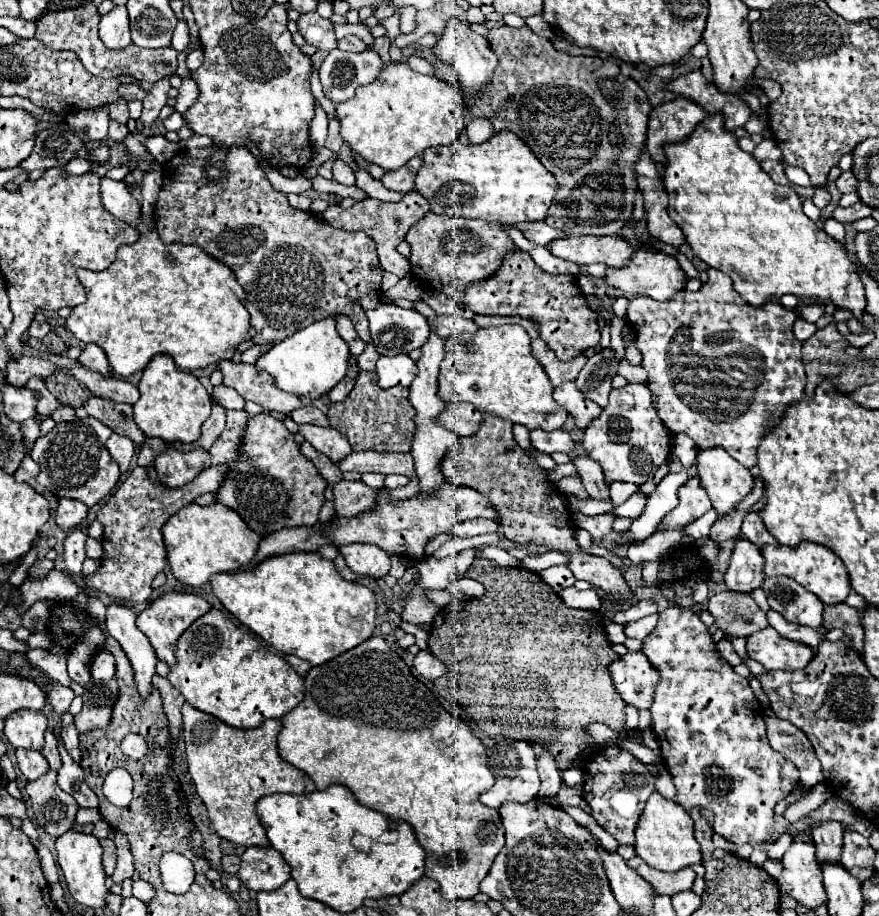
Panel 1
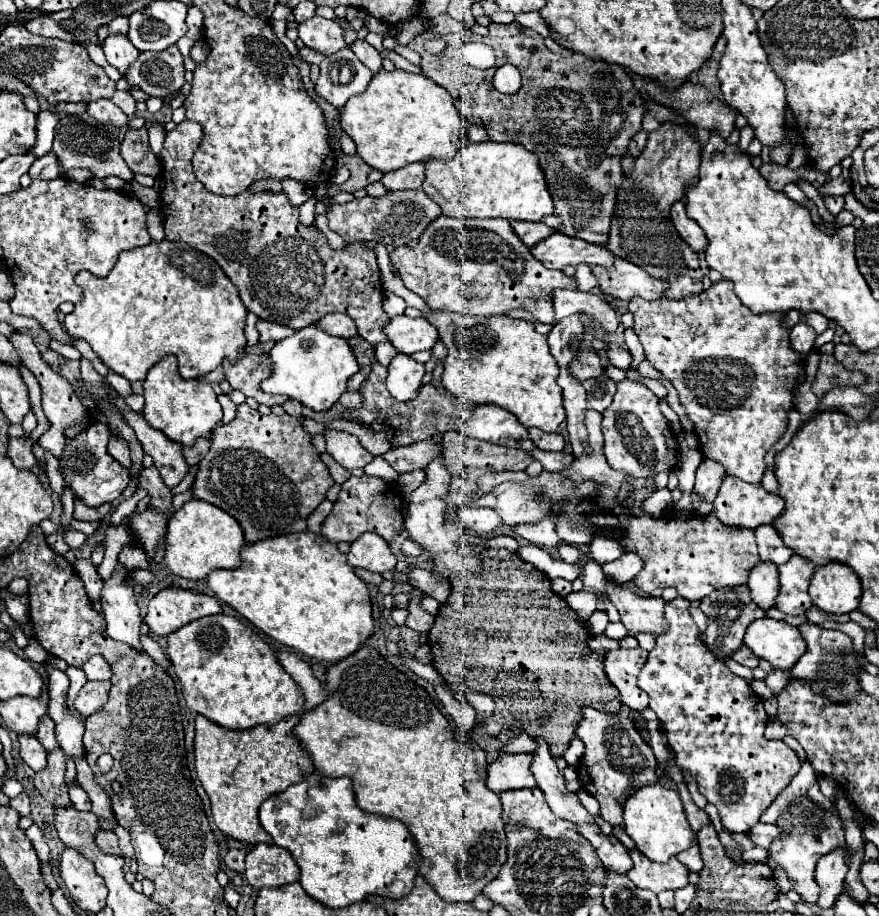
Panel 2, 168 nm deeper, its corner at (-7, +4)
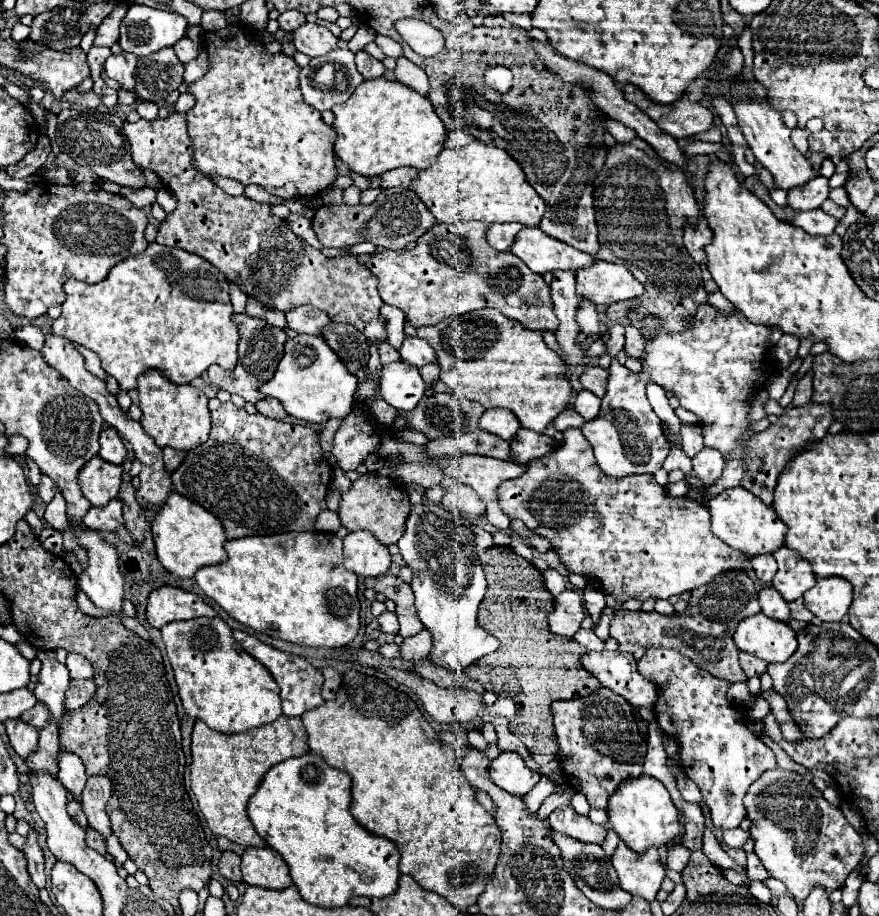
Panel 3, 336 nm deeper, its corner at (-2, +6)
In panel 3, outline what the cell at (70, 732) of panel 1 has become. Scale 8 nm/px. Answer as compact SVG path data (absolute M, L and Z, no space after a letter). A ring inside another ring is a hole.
M106 776L88 778L82 792L82 810L88 816L88 826L94 828L106 840L110 836L110 820L104 810L110 798L110 780Z

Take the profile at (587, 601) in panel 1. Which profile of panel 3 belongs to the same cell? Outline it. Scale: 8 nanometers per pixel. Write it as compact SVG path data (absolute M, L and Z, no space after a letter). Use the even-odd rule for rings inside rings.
M564 590L554 600L554 610L548 614L548 630L558 636L572 638L584 620L582 596L576 590Z

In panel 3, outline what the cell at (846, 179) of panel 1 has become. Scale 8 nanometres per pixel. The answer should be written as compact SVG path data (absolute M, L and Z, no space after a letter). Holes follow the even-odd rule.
M816 176L812 182L808 182L802 188L794 188L788 192L788 204L790 208L794 208L796 212L802 210L816 210L822 206L822 202L828 198L828 178L824 176Z

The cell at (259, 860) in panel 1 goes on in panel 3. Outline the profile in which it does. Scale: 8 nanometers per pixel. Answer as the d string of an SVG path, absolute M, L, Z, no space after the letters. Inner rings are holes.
M266 846L266 848L246 848L242 854L242 876L250 886L282 890L292 886L292 878L288 874L288 866L282 856Z

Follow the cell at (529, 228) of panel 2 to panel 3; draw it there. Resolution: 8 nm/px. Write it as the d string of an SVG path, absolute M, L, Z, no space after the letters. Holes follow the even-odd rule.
M488 224L486 230L486 240L490 242L490 246L494 246L498 252L506 252L512 242L514 236L518 234L518 230L522 230L522 224Z

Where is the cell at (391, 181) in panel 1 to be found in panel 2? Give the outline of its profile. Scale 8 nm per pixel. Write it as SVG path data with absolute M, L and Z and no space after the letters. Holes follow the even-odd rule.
M413 162L405 168L399 168L395 172L383 174L381 182L387 190L419 190L425 178L425 164Z

